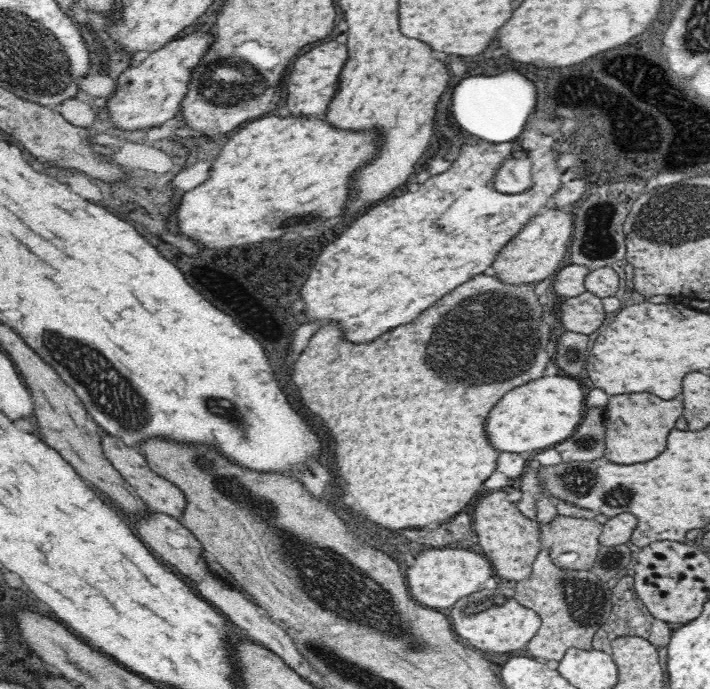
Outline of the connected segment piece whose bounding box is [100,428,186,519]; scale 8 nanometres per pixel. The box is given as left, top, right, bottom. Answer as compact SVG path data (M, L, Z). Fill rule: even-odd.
M102 428L100 433L101 445L104 449L103 454L112 463L112 466L119 472L122 478L125 478L128 484L132 485L132 488L137 492L137 496L140 497L150 509L179 519L185 509L186 500L184 500L184 494L182 494L172 482L168 482L166 478L162 478L162 476L156 474L156 472L148 466L144 456L142 456L136 448L126 446L124 442L120 442L120 438L116 438L116 436L104 432Z

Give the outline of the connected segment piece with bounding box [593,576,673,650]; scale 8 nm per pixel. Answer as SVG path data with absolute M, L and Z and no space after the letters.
M630 576L619 577L616 585L611 589L612 593L612 610L608 620L595 632L593 636L593 648L606 650L608 642L622 636L640 636L648 639L656 648L666 646L669 643L673 630L668 627L668 623L658 621L652 613L649 612L640 597L634 589L634 579Z

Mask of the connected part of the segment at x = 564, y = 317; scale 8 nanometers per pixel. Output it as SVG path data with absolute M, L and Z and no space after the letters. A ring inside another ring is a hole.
M584 291L578 296L567 297L560 306L560 322L564 330L589 335L603 326L606 313L601 298Z

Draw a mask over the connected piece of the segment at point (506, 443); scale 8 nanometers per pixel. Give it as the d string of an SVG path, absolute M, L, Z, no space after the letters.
M564 374L540 377L504 394L490 410L486 422L488 442L500 452L532 452L552 449L566 440L583 420L587 390L580 379Z

